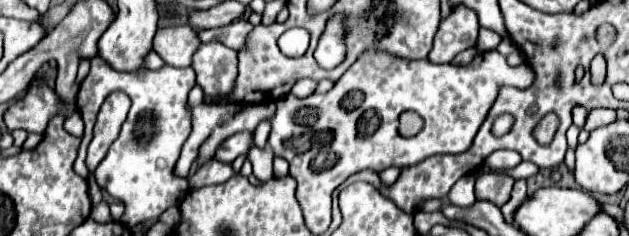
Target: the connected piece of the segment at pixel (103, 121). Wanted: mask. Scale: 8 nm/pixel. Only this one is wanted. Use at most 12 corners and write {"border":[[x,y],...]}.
{"border":[[113,92],[99,110],[87,150],[87,184],[93,206],[101,188],[93,170],[107,156],[127,118],[131,100]]}

